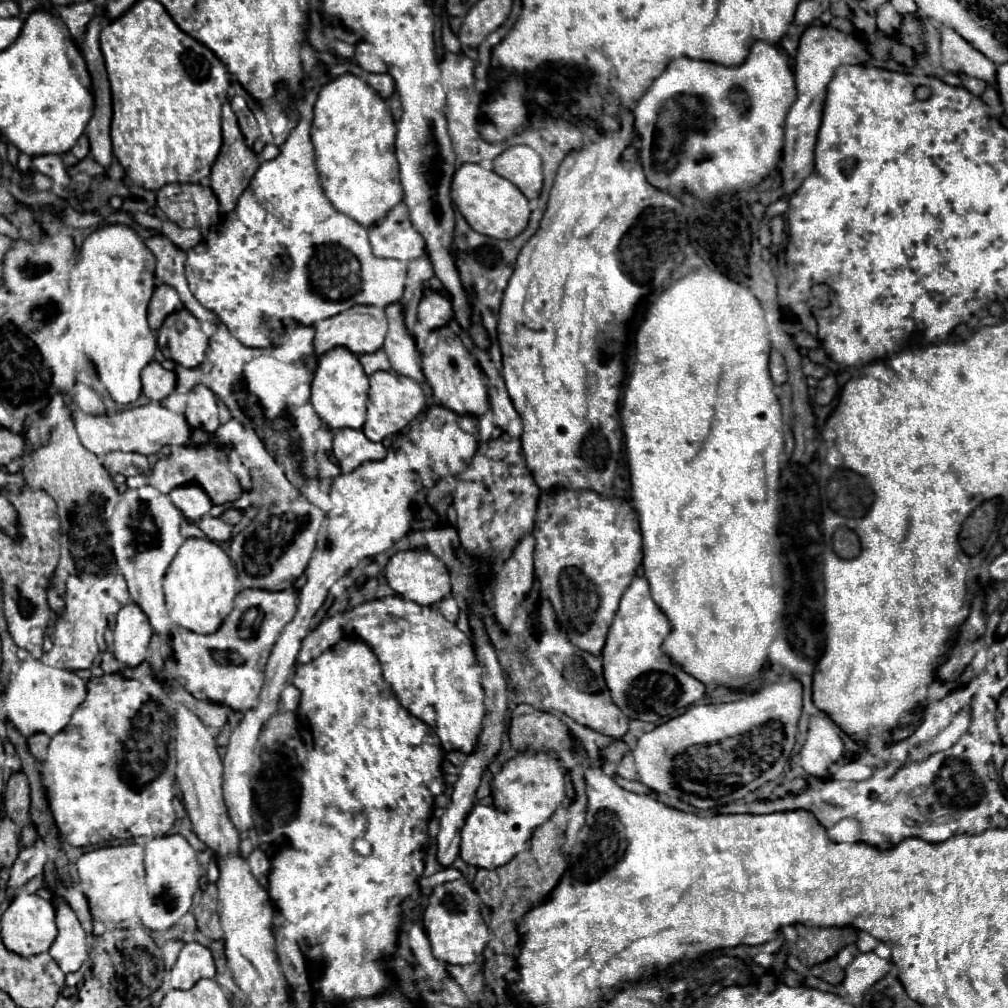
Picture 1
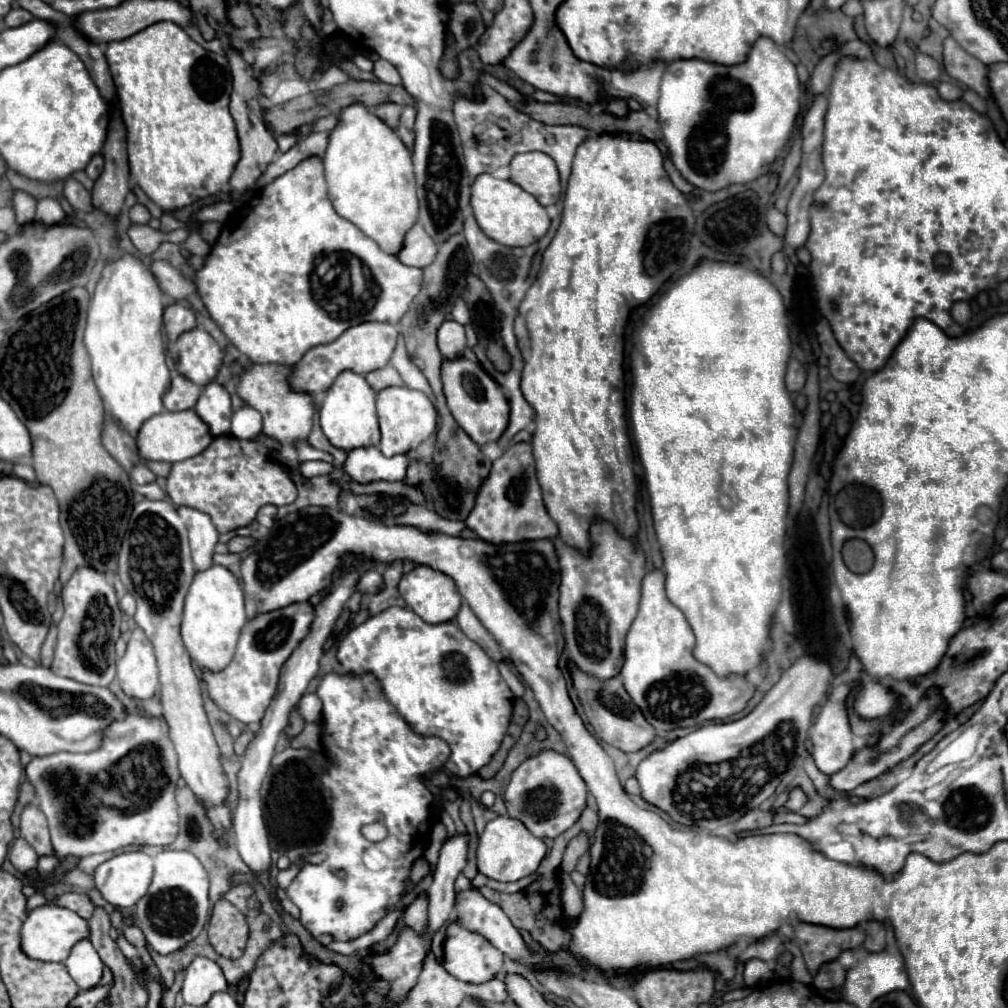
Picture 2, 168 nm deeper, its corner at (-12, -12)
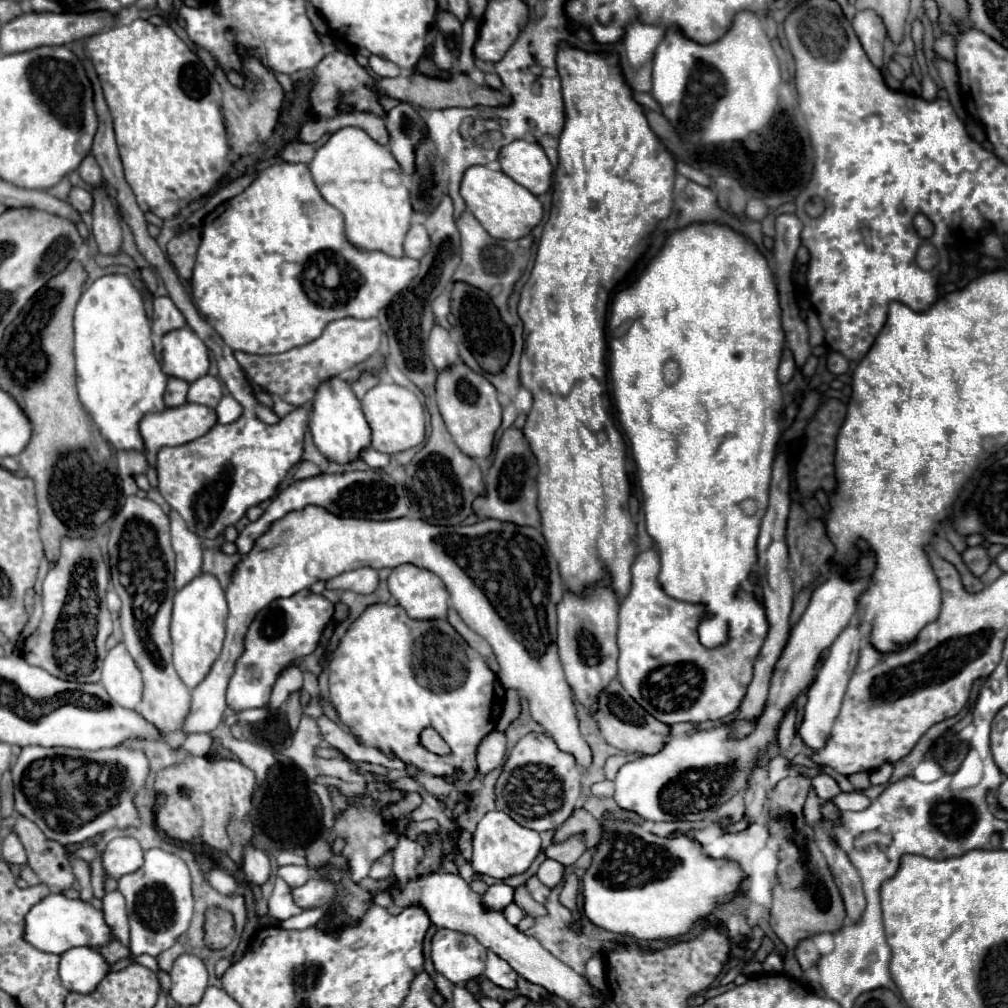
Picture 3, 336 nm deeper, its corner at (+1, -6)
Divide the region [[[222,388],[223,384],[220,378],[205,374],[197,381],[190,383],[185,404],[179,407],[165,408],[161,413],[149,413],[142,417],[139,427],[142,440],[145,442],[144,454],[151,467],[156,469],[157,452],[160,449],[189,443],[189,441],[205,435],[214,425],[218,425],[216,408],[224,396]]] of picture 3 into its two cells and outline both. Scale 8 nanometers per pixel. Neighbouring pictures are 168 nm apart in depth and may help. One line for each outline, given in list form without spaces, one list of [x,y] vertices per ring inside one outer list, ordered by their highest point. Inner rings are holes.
[[[210,374],[190,383],[187,395],[187,402],[199,405],[207,405],[210,408],[217,408],[224,396],[223,384],[220,378]]]
[[[185,402],[185,404],[179,407],[165,408],[161,413],[149,413],[145,415],[145,417],[142,417],[139,427],[142,440],[145,442],[144,454],[146,455],[147,462],[151,467],[156,469],[157,452],[160,449],[189,443],[189,441],[205,435],[218,423],[216,408],[191,402]]]

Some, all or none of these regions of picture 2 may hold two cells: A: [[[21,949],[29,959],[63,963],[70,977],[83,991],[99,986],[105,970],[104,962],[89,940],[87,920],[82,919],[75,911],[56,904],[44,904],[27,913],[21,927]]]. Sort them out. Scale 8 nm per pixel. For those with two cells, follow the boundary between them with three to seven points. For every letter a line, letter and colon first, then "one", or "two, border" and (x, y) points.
A: two, border (88, 938), (81, 938), (71, 948), (63, 962)

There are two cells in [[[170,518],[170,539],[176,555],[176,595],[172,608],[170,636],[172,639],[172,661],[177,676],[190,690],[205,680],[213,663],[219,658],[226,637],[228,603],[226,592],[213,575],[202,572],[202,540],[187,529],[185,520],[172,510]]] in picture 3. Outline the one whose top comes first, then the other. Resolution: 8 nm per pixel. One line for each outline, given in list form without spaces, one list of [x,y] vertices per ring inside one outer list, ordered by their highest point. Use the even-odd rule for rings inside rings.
[[[172,510],[170,518],[170,539],[176,555],[175,588],[183,589],[194,577],[202,573],[203,552],[202,540],[187,529],[185,520]]]
[[[202,572],[183,589],[176,590],[170,622],[172,661],[177,676],[190,690],[205,680],[213,663],[221,654],[228,613],[226,592],[213,575]]]

